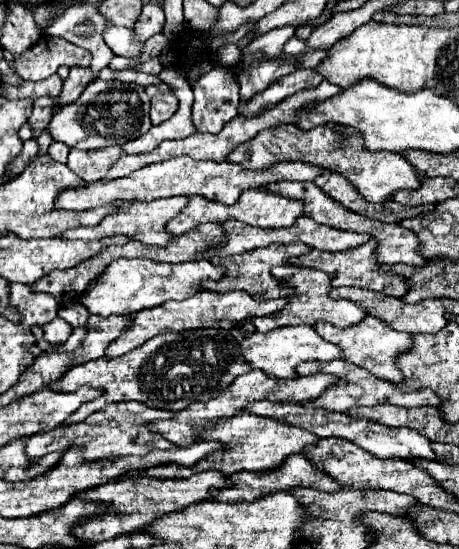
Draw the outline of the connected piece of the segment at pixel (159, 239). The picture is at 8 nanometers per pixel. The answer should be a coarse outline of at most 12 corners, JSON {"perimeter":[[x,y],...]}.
{"perimeter":[[186,196],[122,202],[96,228],[74,228],[60,238],[128,236],[148,246],[172,240],[166,222]]}

